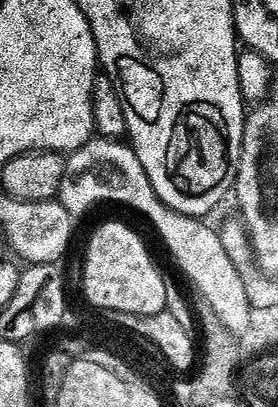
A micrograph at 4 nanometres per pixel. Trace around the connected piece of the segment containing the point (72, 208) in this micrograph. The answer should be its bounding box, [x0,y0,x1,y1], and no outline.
[58,136,254,336]

